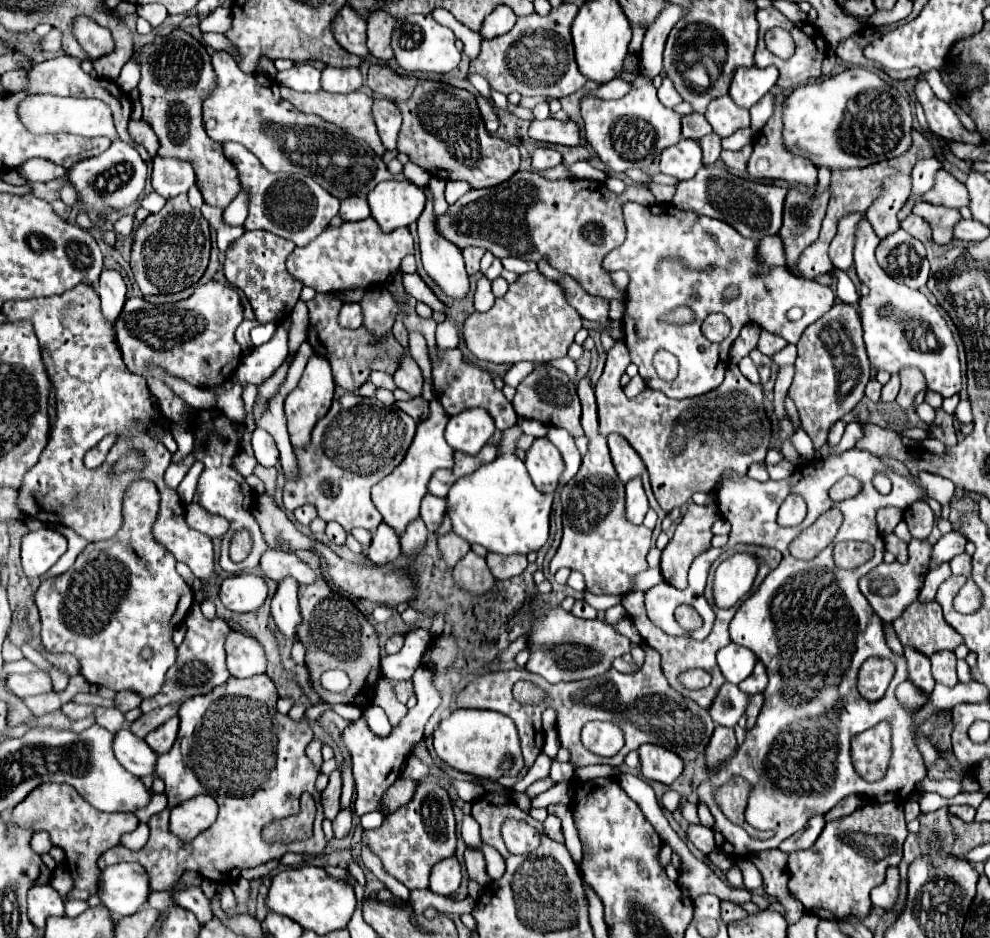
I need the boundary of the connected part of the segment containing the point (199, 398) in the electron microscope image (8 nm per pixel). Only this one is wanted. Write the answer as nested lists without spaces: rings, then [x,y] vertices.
[[[166,376],[166,384],[182,398],[186,400],[192,408],[202,410],[202,408],[216,408],[216,394],[212,390],[200,390],[194,386],[188,386],[176,378]]]

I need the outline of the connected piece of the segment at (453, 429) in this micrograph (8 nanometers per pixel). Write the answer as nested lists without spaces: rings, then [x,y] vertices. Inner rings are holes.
[[[464,410],[448,420],[446,442],[458,452],[478,454],[480,448],[492,438],[494,430],[494,420],[486,414],[486,410]]]

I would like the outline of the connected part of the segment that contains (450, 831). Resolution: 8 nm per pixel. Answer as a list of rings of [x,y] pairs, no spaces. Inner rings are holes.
[[[432,780],[418,782],[412,800],[390,814],[378,830],[366,830],[364,842],[380,856],[384,870],[406,888],[428,888],[432,866],[456,852],[456,820],[448,792]]]

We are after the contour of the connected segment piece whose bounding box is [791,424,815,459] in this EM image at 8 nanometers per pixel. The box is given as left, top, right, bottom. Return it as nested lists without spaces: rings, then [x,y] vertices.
[[[799,424],[797,432],[791,437],[791,442],[801,456],[808,459],[814,457],[815,449],[813,443],[804,432],[801,424]]]

